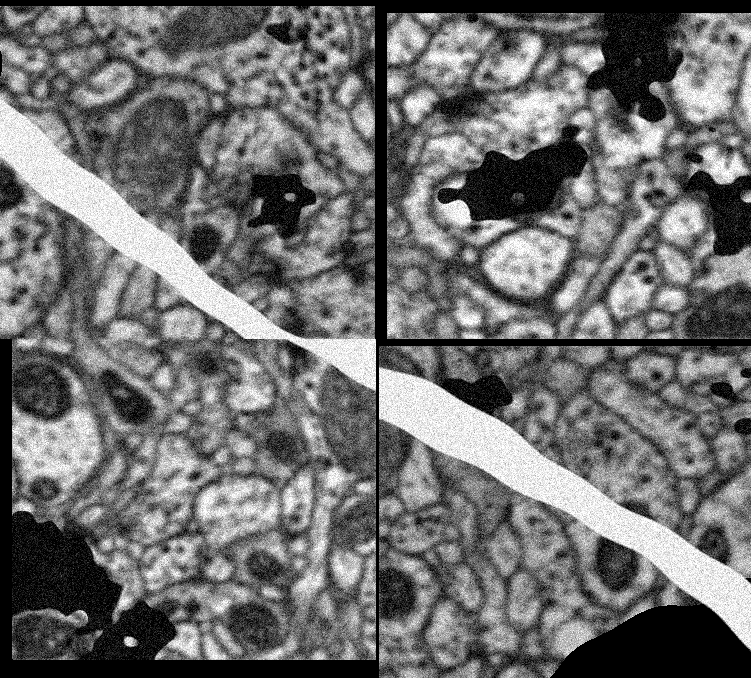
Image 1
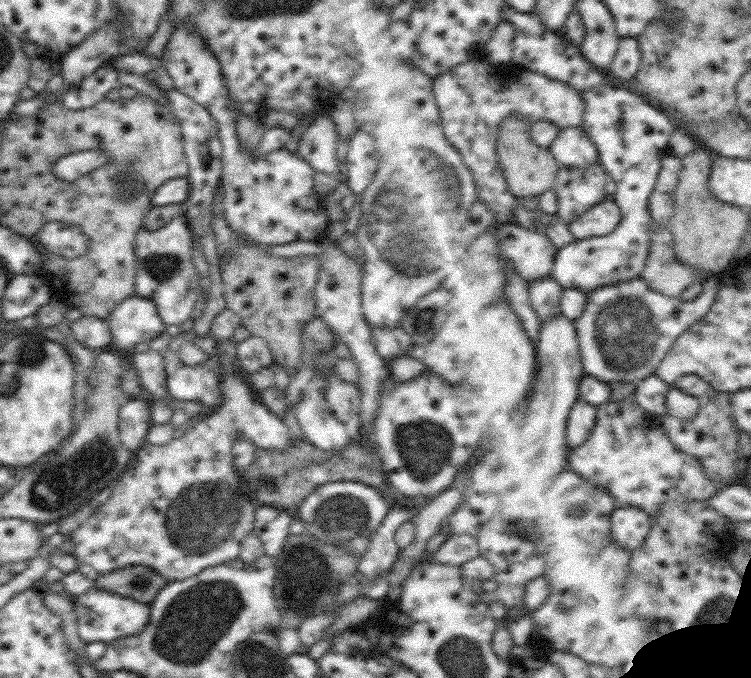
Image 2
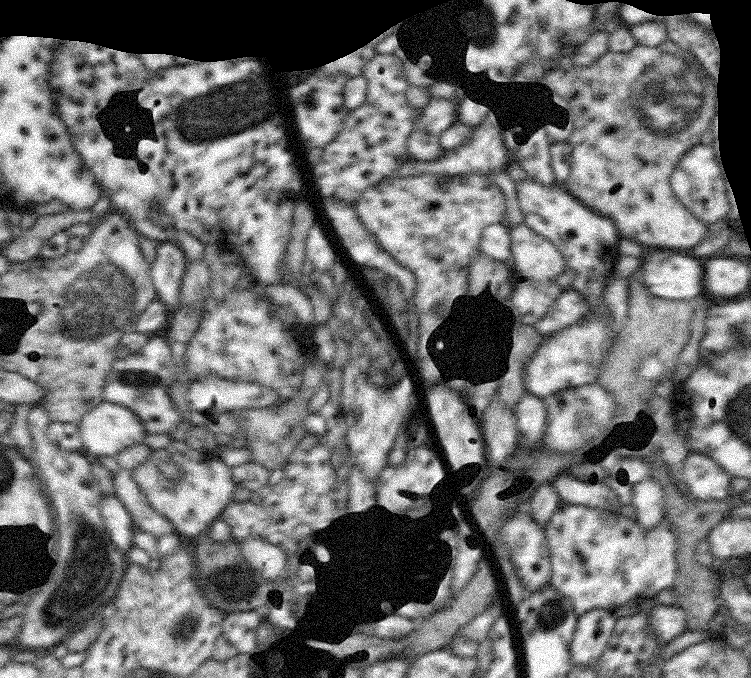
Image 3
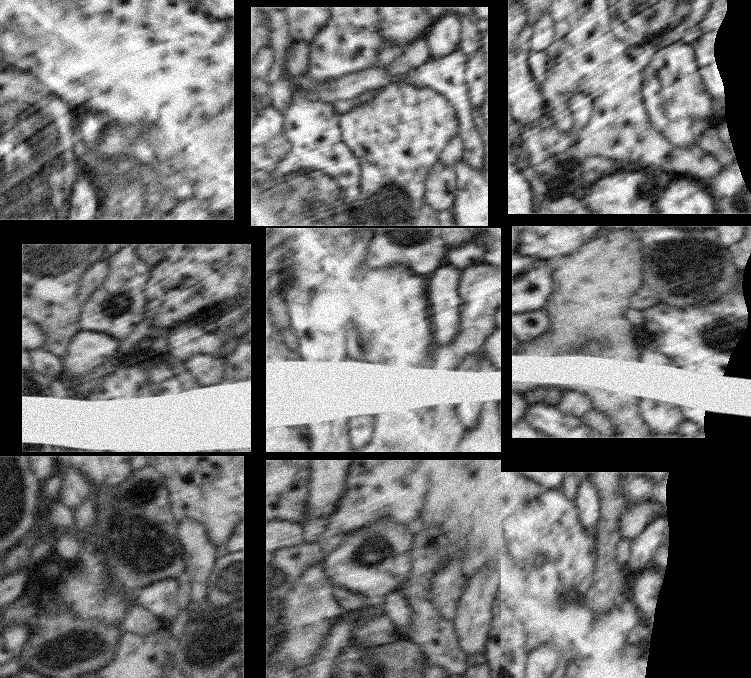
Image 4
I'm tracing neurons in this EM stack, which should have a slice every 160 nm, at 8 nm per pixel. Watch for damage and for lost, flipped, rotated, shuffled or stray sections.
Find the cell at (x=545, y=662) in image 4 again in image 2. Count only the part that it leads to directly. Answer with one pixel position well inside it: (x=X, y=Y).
(x=630, y=524)

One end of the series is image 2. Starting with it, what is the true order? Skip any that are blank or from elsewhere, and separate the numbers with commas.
2, 3, 4, 1

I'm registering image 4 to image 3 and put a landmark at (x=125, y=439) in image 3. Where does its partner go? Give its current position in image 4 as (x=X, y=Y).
(x=89, y=362)

